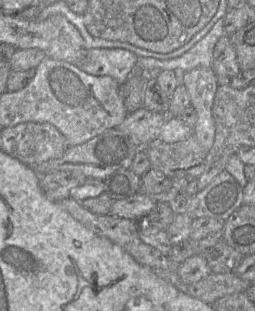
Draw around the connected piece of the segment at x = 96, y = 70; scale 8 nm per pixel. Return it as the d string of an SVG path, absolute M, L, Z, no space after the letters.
M88 49L85 58L76 65L80 70L93 76L110 76L123 85L134 73L138 56L133 52L120 49Z

